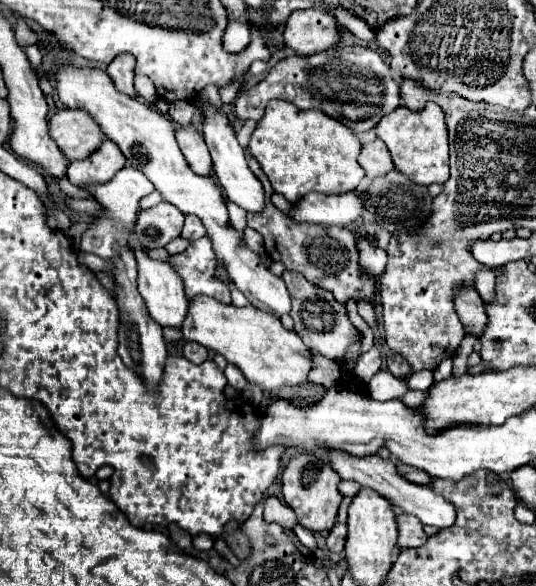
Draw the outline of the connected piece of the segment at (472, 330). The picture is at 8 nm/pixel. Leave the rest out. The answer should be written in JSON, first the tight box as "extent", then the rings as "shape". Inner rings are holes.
{"extent":[454,284,486,336],"shape":[[[472,284],[458,286],[454,294],[454,308],[460,322],[464,324],[466,334],[480,336],[486,328],[486,312],[482,310],[482,298]]]}

